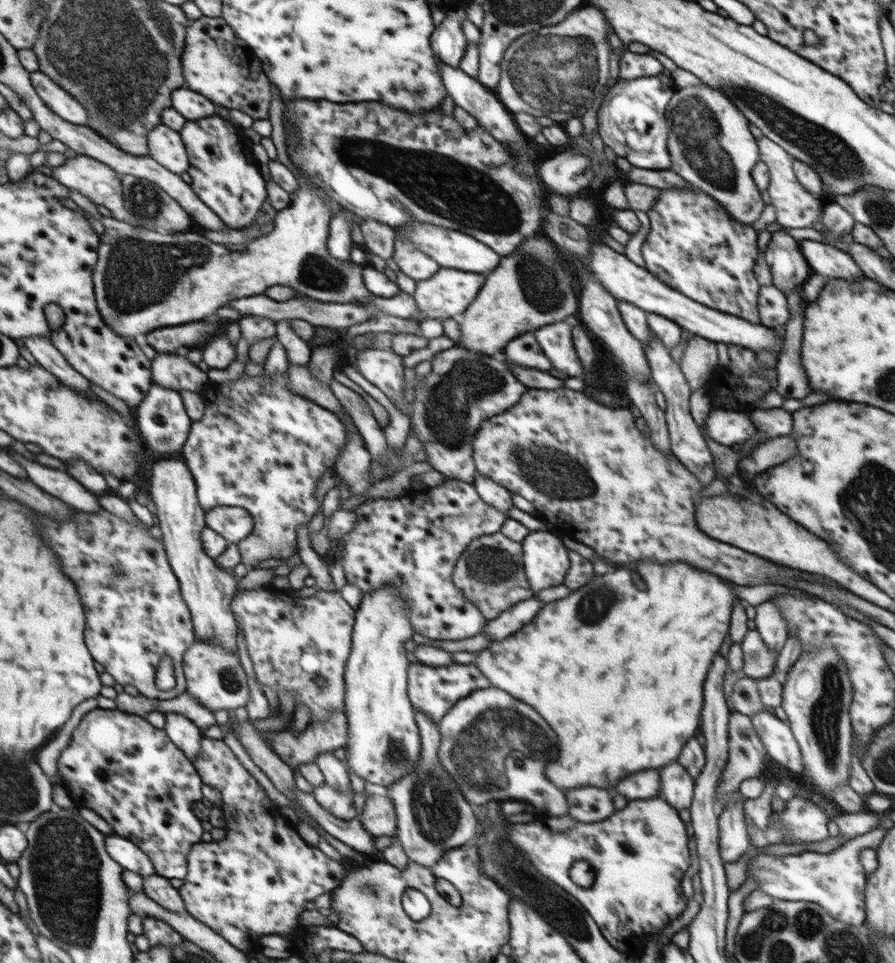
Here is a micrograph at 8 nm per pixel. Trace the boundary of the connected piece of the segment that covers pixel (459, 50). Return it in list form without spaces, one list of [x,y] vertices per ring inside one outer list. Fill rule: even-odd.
[[[466,8],[446,12],[445,19],[435,27],[430,35],[433,53],[439,61],[454,68],[460,66],[467,49],[467,40],[462,23],[466,17]]]

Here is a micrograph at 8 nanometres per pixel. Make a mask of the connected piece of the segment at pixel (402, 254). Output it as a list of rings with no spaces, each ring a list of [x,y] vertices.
[[[397,234],[394,250],[392,257],[398,268],[412,280],[428,280],[440,270],[441,266],[435,260],[418,250],[403,234]]]

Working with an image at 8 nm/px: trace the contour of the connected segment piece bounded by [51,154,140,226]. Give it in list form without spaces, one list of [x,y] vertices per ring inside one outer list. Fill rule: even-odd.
[[[76,155],[75,157],[66,159],[61,166],[52,168],[52,176],[60,181],[60,184],[66,188],[73,188],[81,192],[84,197],[90,199],[94,205],[102,205],[111,213],[112,218],[125,223],[140,226],[139,220],[135,215],[127,209],[126,198],[123,195],[123,183],[118,179],[117,172],[111,168],[111,165],[104,164],[104,161],[96,160],[88,155]]]

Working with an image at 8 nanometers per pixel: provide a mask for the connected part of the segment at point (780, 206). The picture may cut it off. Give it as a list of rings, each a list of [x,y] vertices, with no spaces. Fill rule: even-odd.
[[[765,137],[758,139],[757,145],[760,153],[759,160],[764,162],[769,170],[767,190],[772,199],[772,206],[776,211],[775,222],[786,228],[810,228],[814,222],[820,220],[824,208],[823,202],[820,198],[809,194],[798,182],[793,171],[793,160],[788,152]]]

